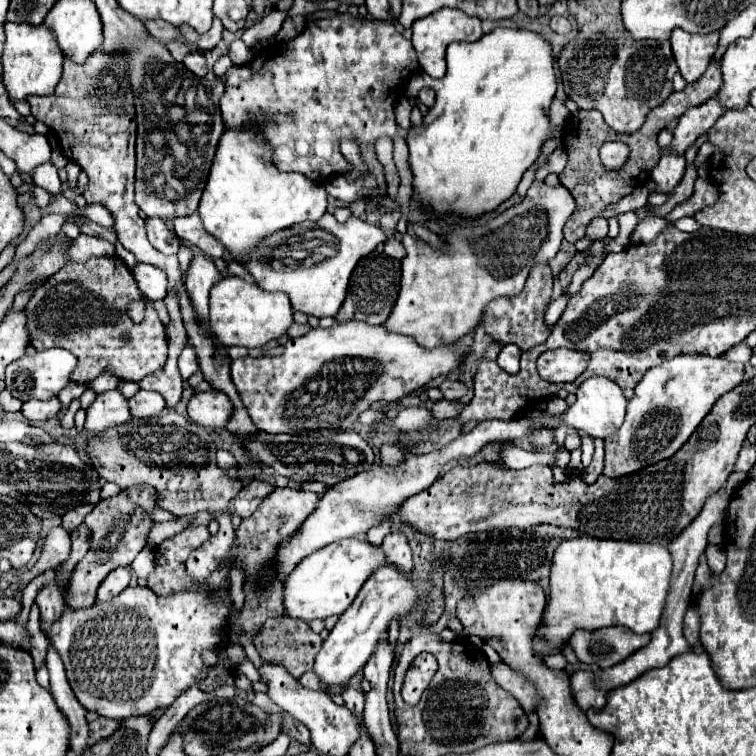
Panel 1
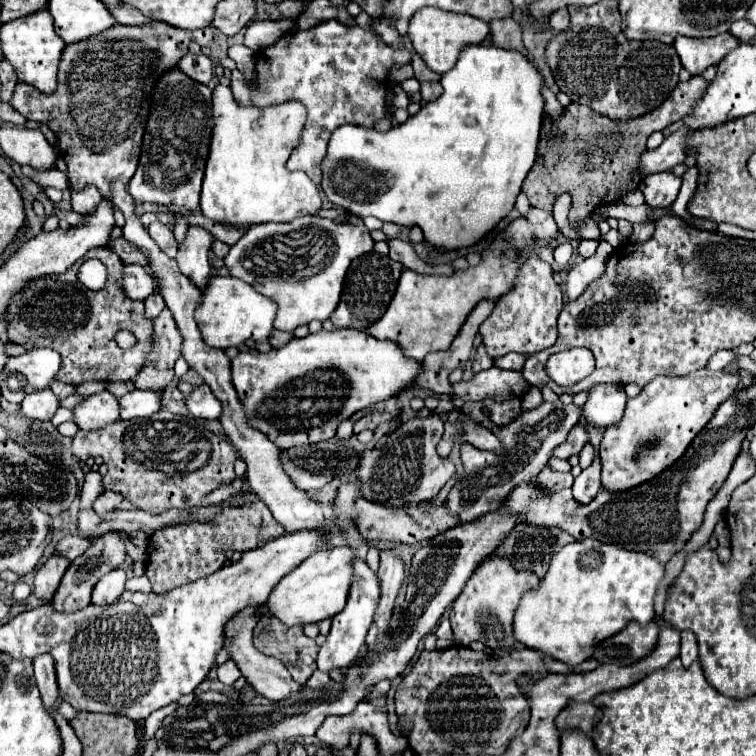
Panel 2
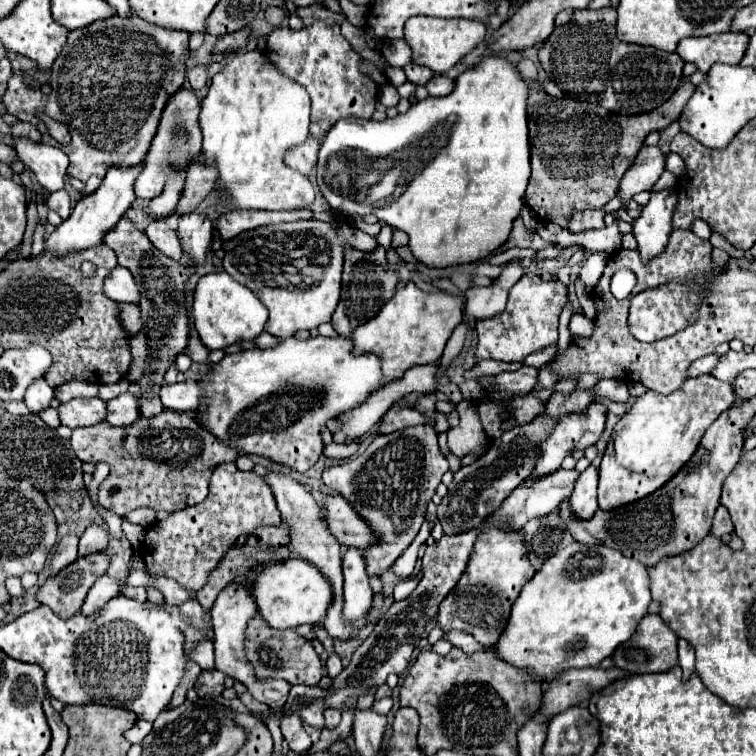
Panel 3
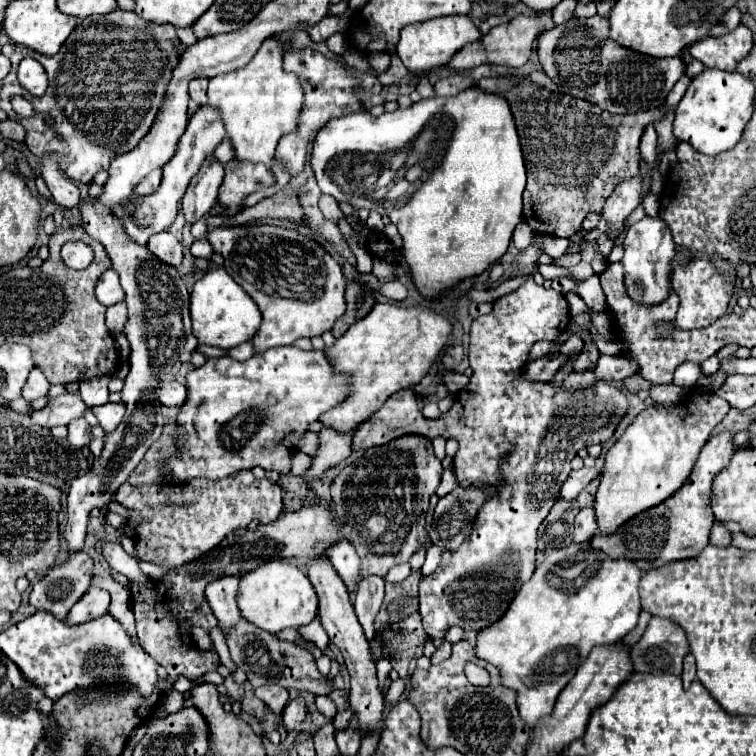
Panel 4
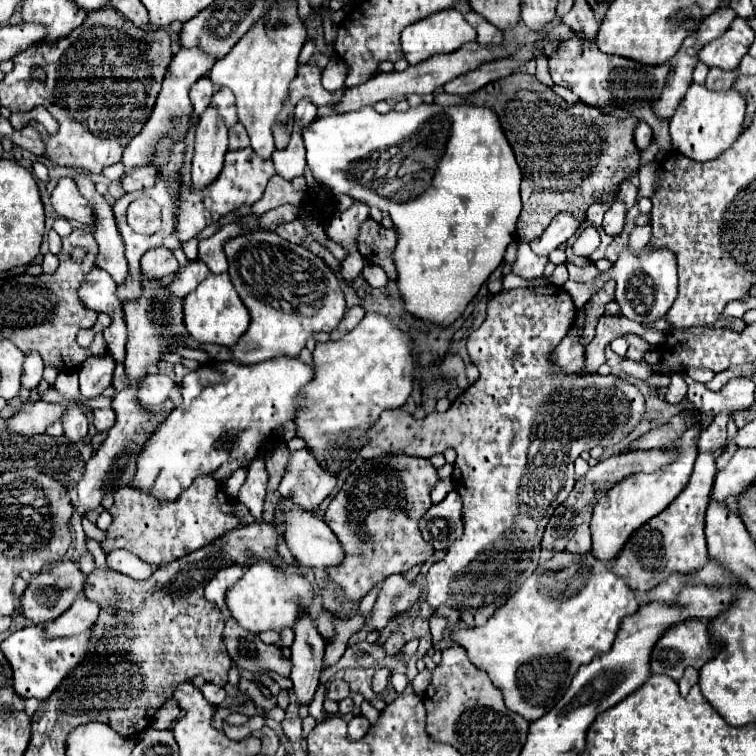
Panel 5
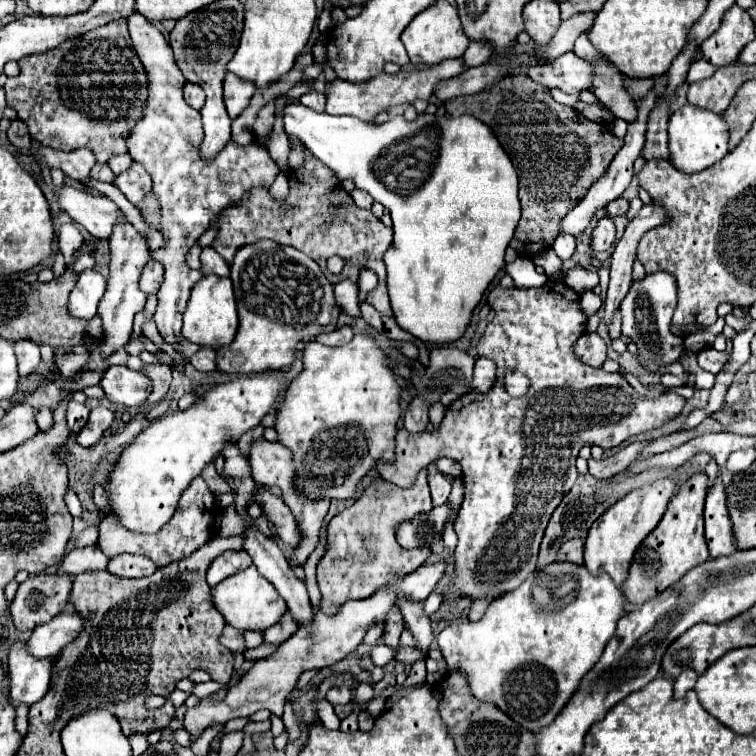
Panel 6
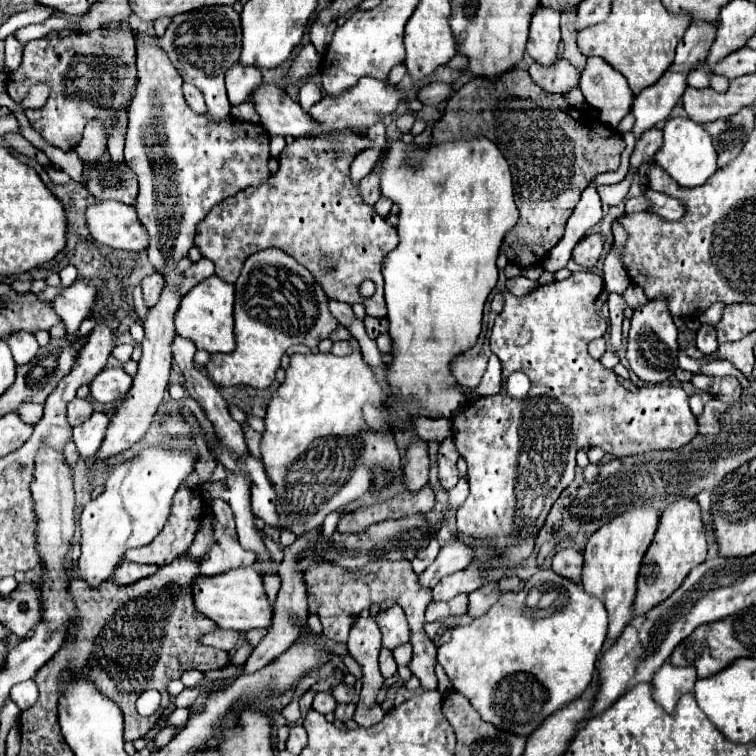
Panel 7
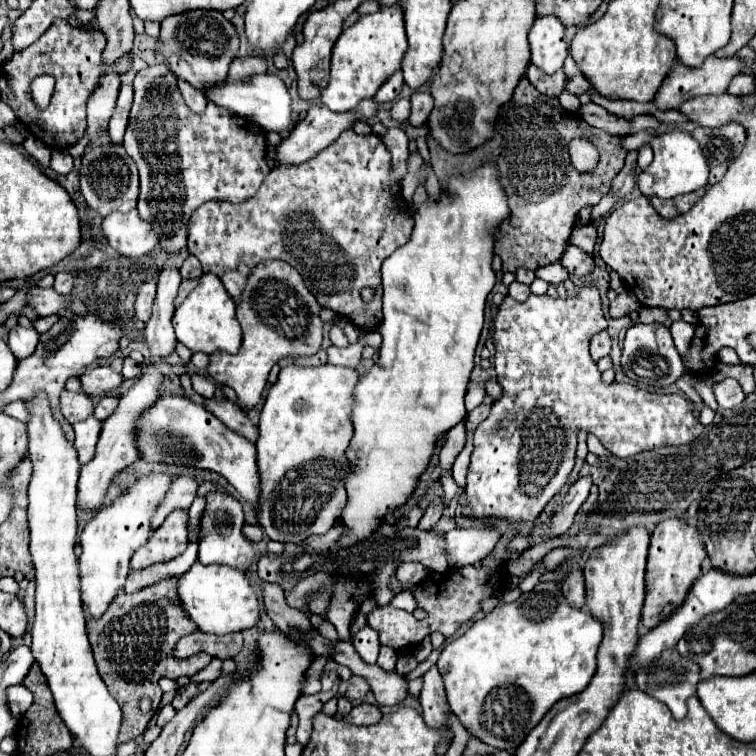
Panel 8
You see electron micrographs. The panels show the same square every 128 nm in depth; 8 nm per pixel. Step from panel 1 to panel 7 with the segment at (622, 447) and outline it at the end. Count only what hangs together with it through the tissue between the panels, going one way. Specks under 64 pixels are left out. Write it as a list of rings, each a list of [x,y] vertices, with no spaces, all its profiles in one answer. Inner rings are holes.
[[[634,506],[630,512],[616,516],[612,522],[604,524],[598,532],[594,532],[584,550],[584,572],[582,586],[590,596],[602,600],[610,616],[610,628],[606,636],[606,644],[612,644],[616,636],[624,630],[624,624],[632,620],[632,604],[636,596],[636,580],[638,570],[648,550],[654,532],[658,528],[658,512],[652,506]]]

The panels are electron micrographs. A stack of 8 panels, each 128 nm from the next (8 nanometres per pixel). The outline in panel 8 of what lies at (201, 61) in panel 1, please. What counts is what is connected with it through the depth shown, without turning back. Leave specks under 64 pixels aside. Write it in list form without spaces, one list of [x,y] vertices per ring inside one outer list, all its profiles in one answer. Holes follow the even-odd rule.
[[[178,80],[178,88],[180,88],[182,98],[186,100],[186,104],[188,104],[188,108],[190,108],[192,112],[202,114],[202,112],[206,110],[206,104],[208,104],[206,96],[204,96],[202,92],[196,92],[196,88],[192,88],[192,84],[188,84],[188,82],[184,82],[184,80]]]

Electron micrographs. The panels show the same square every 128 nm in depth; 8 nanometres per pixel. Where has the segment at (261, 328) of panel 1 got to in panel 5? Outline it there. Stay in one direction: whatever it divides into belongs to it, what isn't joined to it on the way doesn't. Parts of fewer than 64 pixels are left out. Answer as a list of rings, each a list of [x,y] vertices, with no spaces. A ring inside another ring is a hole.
[[[208,274],[200,286],[184,298],[184,326],[198,342],[214,342],[220,346],[234,346],[250,324],[250,314],[238,298],[228,274]]]

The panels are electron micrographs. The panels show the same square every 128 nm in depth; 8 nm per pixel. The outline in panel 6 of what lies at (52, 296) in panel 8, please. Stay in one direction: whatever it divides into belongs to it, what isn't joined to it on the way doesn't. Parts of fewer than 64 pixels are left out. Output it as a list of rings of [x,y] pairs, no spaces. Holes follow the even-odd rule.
[[[84,270],[80,274],[74,290],[70,292],[68,308],[70,308],[72,316],[76,316],[80,320],[94,318],[98,302],[104,296],[104,290],[106,290],[104,276],[98,274],[96,270]]]

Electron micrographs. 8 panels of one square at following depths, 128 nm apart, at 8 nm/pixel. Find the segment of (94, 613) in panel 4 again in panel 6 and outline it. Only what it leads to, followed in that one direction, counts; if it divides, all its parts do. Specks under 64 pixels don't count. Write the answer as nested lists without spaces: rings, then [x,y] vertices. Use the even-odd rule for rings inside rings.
[[[68,606],[66,612],[32,630],[32,636],[26,642],[28,652],[32,652],[38,660],[56,658],[60,650],[80,634],[80,628],[84,628],[84,618],[76,616],[72,606]]]

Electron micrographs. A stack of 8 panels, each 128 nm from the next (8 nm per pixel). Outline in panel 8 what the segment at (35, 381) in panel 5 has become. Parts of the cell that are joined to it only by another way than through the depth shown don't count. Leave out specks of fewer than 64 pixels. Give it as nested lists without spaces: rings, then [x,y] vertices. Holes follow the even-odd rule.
[[[14,326],[14,328],[10,330],[10,342],[8,342],[8,346],[10,346],[12,354],[14,354],[18,360],[22,360],[22,358],[26,358],[26,356],[30,356],[30,354],[34,352],[34,348],[36,348],[36,344],[38,344],[38,336],[40,336],[40,334],[38,334],[34,328]]]

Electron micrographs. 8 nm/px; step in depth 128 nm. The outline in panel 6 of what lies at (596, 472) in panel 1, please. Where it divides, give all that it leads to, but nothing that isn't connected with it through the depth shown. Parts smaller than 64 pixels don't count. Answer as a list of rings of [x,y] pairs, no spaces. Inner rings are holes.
[[[580,538],[568,540],[556,554],[556,562],[572,562],[572,564],[582,564],[582,554],[584,554],[584,542]]]

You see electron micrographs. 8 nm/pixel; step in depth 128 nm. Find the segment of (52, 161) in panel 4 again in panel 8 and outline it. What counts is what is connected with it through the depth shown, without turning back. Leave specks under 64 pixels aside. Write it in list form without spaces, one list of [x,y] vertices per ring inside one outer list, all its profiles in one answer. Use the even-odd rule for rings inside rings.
[[[138,210],[126,214],[112,212],[102,222],[102,230],[108,238],[108,244],[124,256],[146,256],[156,248],[156,232],[146,220],[140,220]]]

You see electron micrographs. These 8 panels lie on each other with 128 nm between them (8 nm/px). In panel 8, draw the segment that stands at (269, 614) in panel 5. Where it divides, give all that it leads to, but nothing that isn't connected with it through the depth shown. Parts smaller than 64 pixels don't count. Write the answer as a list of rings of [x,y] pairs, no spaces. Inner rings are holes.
[[[198,560],[188,572],[184,572],[184,576],[180,576],[180,604],[184,604],[188,618],[194,620],[200,632],[216,636],[252,628],[260,616],[258,596],[242,570],[228,568],[224,564],[204,566]]]

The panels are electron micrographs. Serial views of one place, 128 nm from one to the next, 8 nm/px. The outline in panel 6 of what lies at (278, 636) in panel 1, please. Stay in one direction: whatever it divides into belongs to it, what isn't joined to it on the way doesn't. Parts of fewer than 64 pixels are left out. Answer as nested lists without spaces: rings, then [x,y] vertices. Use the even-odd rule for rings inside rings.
[[[230,624],[224,626],[224,630],[220,634],[220,644],[226,646],[230,652],[244,652],[244,636],[240,630],[232,628]],[[342,686],[342,688],[332,688],[330,692],[326,694],[326,700],[332,702],[334,706],[336,704],[348,704],[352,700],[352,688]]]

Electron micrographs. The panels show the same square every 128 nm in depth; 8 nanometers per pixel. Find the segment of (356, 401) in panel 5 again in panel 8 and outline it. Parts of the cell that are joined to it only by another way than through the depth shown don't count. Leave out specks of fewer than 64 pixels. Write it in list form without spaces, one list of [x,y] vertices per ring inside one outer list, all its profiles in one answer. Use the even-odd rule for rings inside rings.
[[[324,364],[318,368],[282,368],[260,412],[256,466],[260,466],[260,508],[256,522],[270,540],[302,544],[312,534],[324,534],[334,526],[346,504],[344,478],[350,472],[344,456],[350,438],[352,388],[358,370]]]

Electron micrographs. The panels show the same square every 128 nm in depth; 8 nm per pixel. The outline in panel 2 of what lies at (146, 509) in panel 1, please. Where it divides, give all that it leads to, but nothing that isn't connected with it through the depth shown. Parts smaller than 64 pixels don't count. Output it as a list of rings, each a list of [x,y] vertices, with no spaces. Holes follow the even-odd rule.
[[[102,492],[100,498],[94,502],[94,510],[96,514],[106,514],[106,512],[112,512],[116,510],[116,506],[122,502],[122,496],[116,494],[116,492]],[[108,532],[108,534],[102,534],[100,538],[94,540],[94,544],[76,560],[70,562],[68,566],[68,572],[62,576],[60,580],[60,588],[56,592],[56,596],[52,598],[52,608],[56,608],[58,612],[76,612],[76,610],[82,610],[90,604],[90,594],[96,586],[96,582],[110,570],[118,568],[124,558],[126,558],[126,550],[124,550],[124,542],[122,538],[118,536],[118,532]]]

